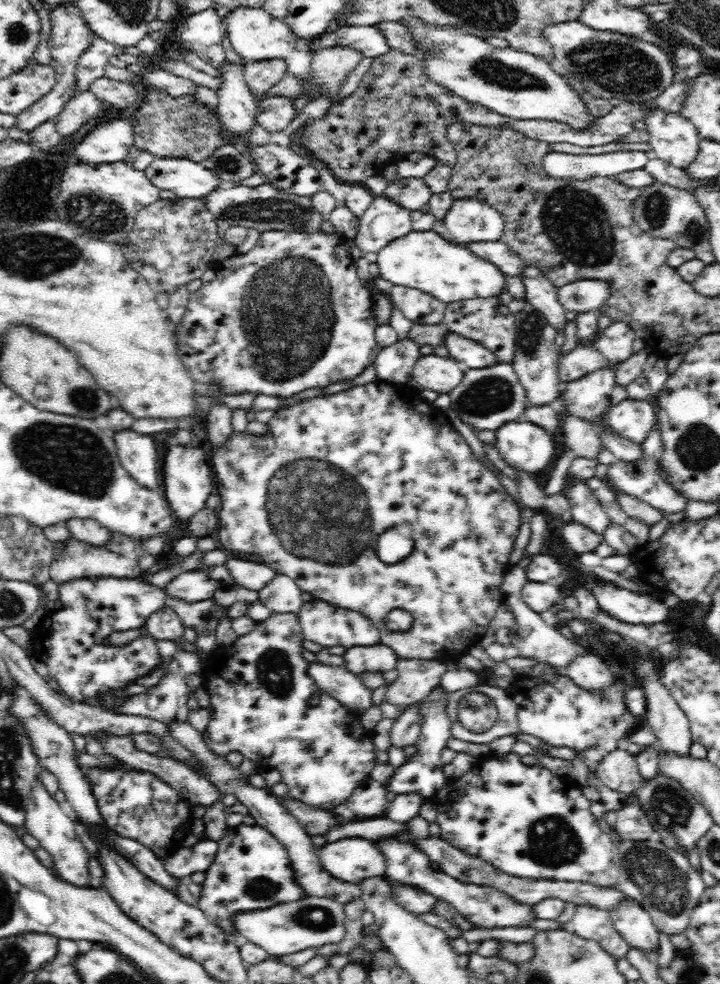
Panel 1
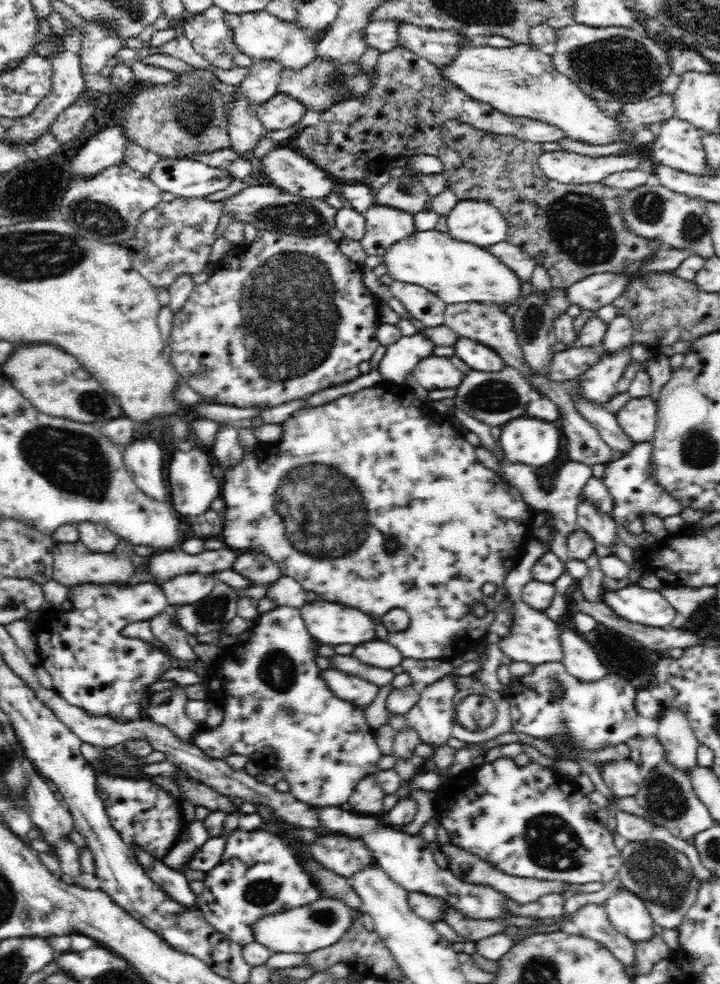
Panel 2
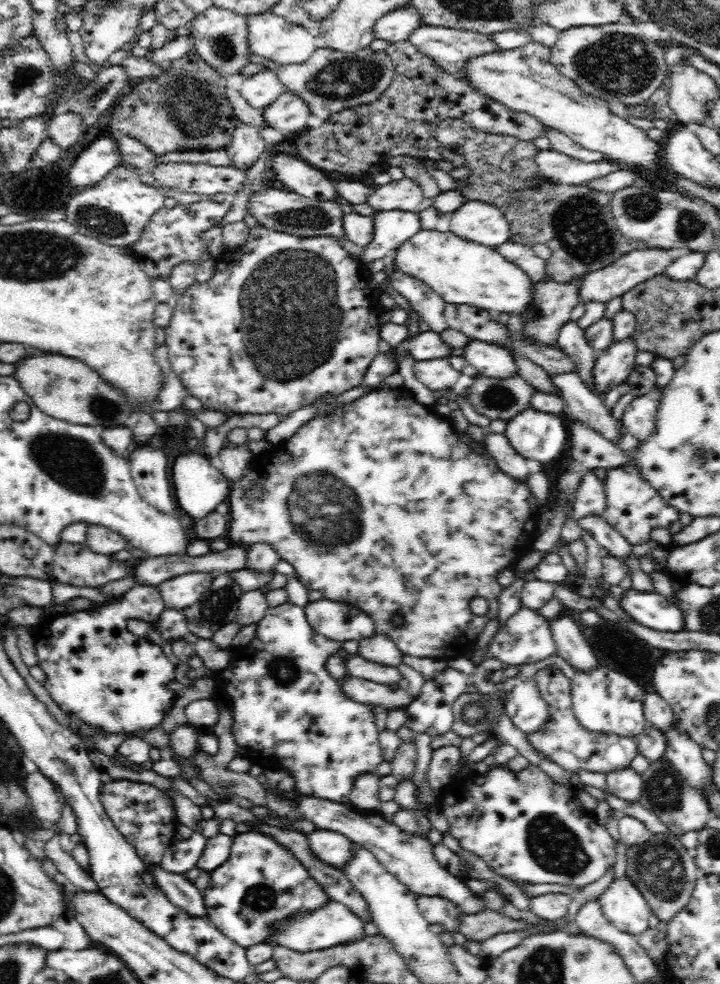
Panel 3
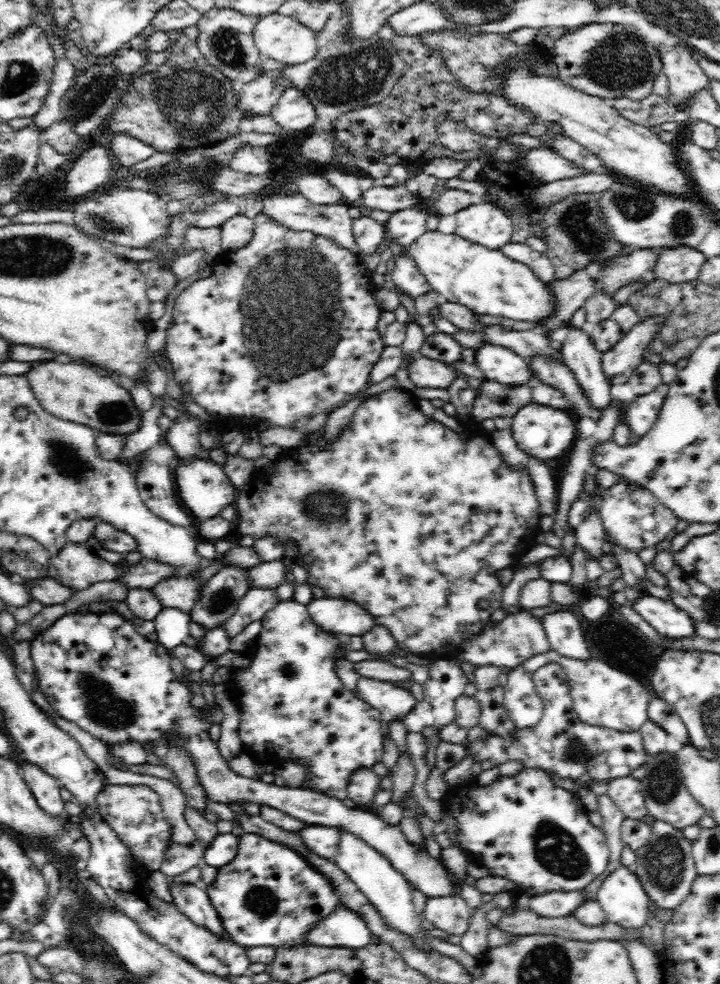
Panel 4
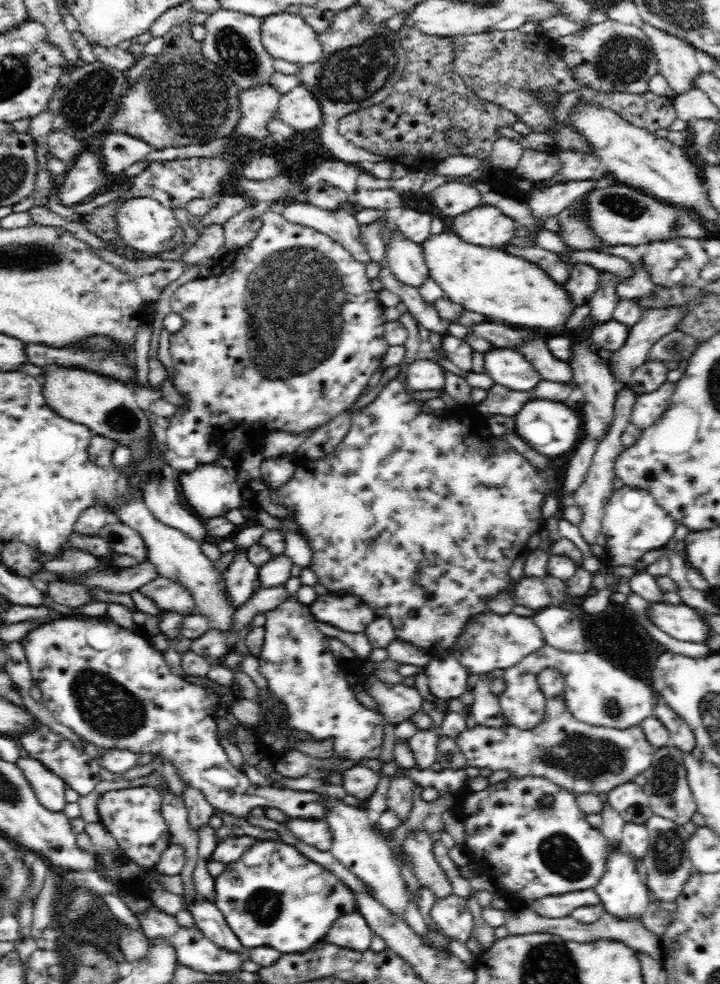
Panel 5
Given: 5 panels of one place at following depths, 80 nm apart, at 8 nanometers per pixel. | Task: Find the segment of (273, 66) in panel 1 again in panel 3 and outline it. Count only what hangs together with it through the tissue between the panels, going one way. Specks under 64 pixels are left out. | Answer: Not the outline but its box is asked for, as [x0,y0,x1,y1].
[239,67,286,108]

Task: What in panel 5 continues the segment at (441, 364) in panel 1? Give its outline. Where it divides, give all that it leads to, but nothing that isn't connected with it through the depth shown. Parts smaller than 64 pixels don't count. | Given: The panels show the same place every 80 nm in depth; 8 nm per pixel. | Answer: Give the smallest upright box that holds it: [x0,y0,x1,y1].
[406,359,446,390]

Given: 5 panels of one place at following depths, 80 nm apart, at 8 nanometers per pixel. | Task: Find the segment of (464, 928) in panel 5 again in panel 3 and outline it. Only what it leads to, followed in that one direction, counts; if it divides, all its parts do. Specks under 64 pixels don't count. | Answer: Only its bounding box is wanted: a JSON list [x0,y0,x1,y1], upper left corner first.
[416,896,463,932]

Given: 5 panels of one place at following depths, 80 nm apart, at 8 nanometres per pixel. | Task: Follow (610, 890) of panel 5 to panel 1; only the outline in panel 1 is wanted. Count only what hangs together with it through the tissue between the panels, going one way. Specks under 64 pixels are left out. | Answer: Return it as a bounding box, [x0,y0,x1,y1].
[610,899,660,955]

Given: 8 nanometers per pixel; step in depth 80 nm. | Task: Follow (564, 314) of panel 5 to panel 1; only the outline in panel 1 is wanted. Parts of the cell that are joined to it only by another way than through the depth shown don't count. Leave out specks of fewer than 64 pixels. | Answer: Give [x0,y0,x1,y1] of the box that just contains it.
[376,230,505,303]

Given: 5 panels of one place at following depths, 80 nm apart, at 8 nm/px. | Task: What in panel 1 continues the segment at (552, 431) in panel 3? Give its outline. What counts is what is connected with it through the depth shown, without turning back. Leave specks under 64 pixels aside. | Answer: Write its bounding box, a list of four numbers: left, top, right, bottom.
[493,419,556,476]

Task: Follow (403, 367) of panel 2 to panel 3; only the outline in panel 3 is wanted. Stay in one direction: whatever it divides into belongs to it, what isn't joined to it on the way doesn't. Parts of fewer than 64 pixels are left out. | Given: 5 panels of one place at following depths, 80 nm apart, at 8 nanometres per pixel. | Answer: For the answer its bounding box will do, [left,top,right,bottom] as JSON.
[390,331,450,372]

